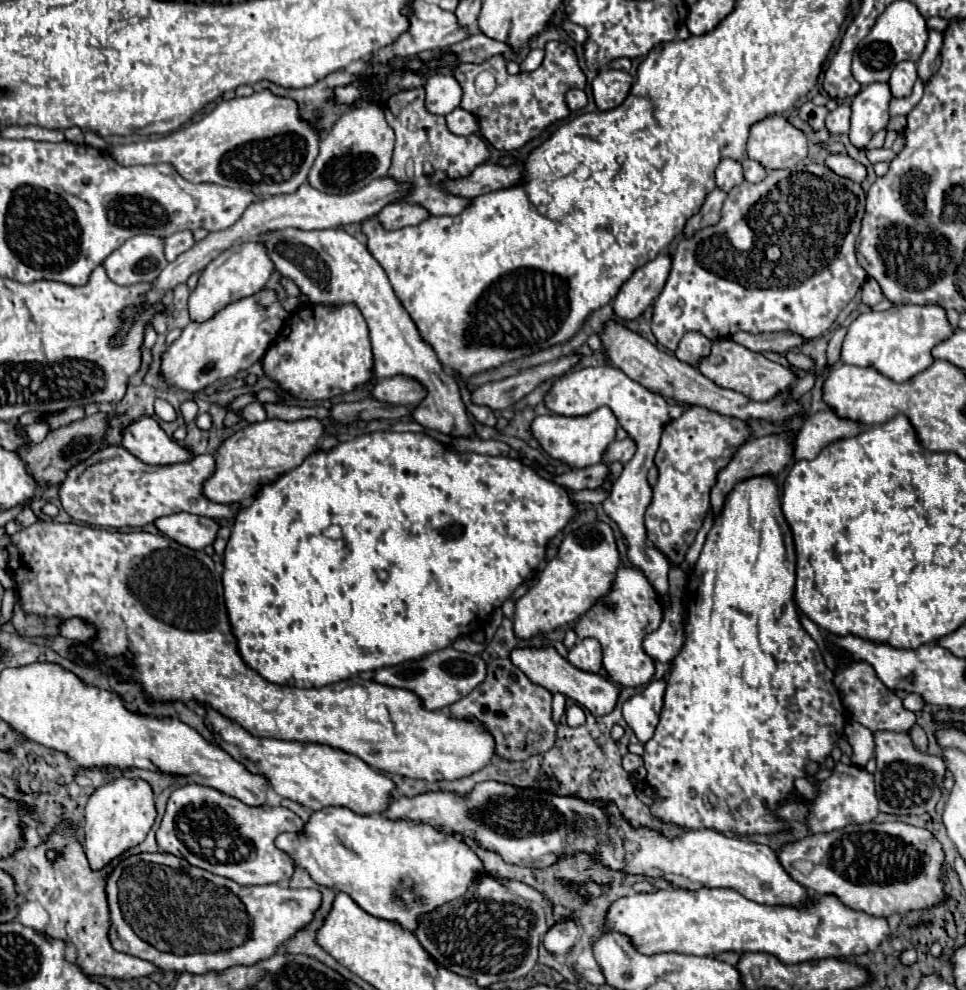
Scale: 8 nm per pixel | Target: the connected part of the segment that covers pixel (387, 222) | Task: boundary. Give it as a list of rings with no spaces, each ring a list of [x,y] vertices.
[[[394,202],[388,204],[386,208],[380,210],[378,220],[386,230],[398,230],[404,226],[416,226],[422,220],[426,220],[430,212],[420,206],[420,204],[410,204],[410,202]]]

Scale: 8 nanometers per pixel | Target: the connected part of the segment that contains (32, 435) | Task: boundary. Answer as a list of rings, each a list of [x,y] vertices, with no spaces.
[[[36,422],[36,424],[32,424],[32,426],[20,426],[20,430],[22,432],[26,432],[28,434],[28,438],[34,442],[34,444],[38,444],[40,440],[44,440],[46,438],[46,434],[48,434],[48,426],[42,422]]]

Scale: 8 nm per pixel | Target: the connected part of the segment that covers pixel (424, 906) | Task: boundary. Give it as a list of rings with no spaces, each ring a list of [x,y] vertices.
[[[330,806],[312,812],[302,834],[280,834],[276,846],[288,852],[298,866],[306,868],[314,882],[348,894],[370,916],[392,920],[408,932],[416,932],[418,918],[434,912],[440,904],[464,896],[472,882],[484,874],[484,864],[476,852],[460,838],[440,832],[438,828],[420,820],[388,820],[382,814],[360,816],[348,808]]]

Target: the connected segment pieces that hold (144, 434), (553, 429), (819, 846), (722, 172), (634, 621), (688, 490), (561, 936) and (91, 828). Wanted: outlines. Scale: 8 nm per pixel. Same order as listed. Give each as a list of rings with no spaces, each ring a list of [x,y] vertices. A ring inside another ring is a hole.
[[[140,414],[134,424],[122,430],[122,446],[146,464],[176,464],[192,458],[192,454],[172,442],[148,414]]]
[[[602,406],[588,416],[576,416],[576,418],[558,416],[558,414],[536,416],[532,422],[532,438],[536,438],[538,444],[544,448],[544,452],[550,454],[554,460],[560,460],[572,468],[586,468],[602,460],[606,446],[616,436],[616,428],[618,428],[616,416],[612,414],[610,408]]]
[[[868,822],[868,824],[850,824],[844,826],[836,832],[826,832],[826,834],[812,834],[806,836],[794,844],[784,846],[778,852],[778,858],[786,872],[806,886],[814,896],[836,896],[844,906],[852,910],[866,912],[876,918],[890,918],[894,914],[906,914],[912,910],[928,910],[936,908],[948,902],[944,894],[944,848],[942,844],[934,838],[934,834],[926,828],[918,828],[906,822]],[[798,860],[808,860],[814,864],[810,874],[802,874],[794,862]]]
[[[724,158],[720,160],[718,168],[716,168],[716,186],[724,192],[730,192],[736,184],[740,184],[744,180],[742,176],[742,166],[736,160]]]
[[[618,568],[612,588],[574,626],[580,640],[591,637],[602,644],[604,668],[618,686],[642,686],[654,676],[654,660],[644,652],[644,636],[652,634],[662,620],[662,598],[648,578],[636,568]]]
[[[690,406],[680,418],[666,424],[654,458],[658,482],[652,488],[652,502],[646,508],[644,522],[648,540],[674,564],[684,560],[696,532],[702,528],[710,510],[710,490],[716,484],[720,468],[728,466],[728,460],[732,460],[736,450],[746,444],[750,434],[752,430],[744,420],[728,418],[702,406]],[[662,522],[666,522],[668,532],[664,532]]]
[[[564,918],[560,922],[556,922],[552,928],[548,928],[546,936],[544,936],[544,946],[556,954],[556,952],[568,952],[580,932],[580,924],[576,918]]]
[[[118,778],[94,790],[86,804],[86,824],[84,824],[84,852],[92,870],[102,870],[114,858],[122,856],[128,848],[144,842],[156,818],[154,794],[148,782]]]

